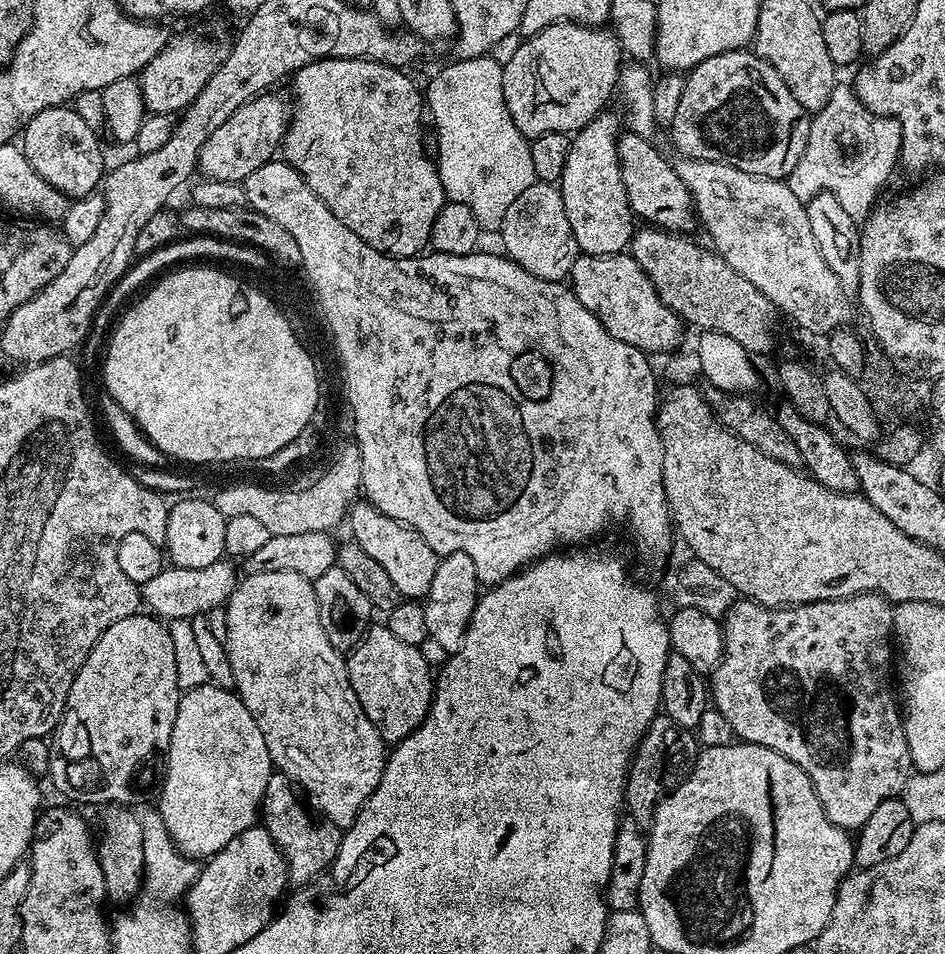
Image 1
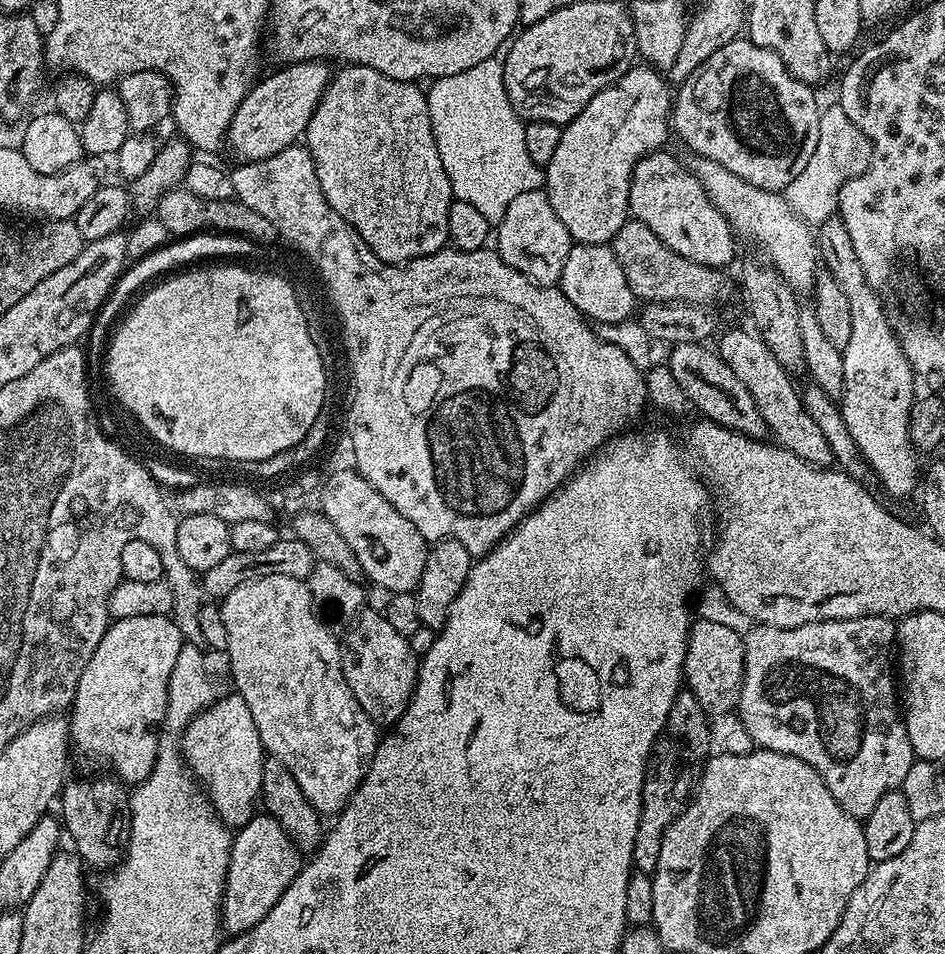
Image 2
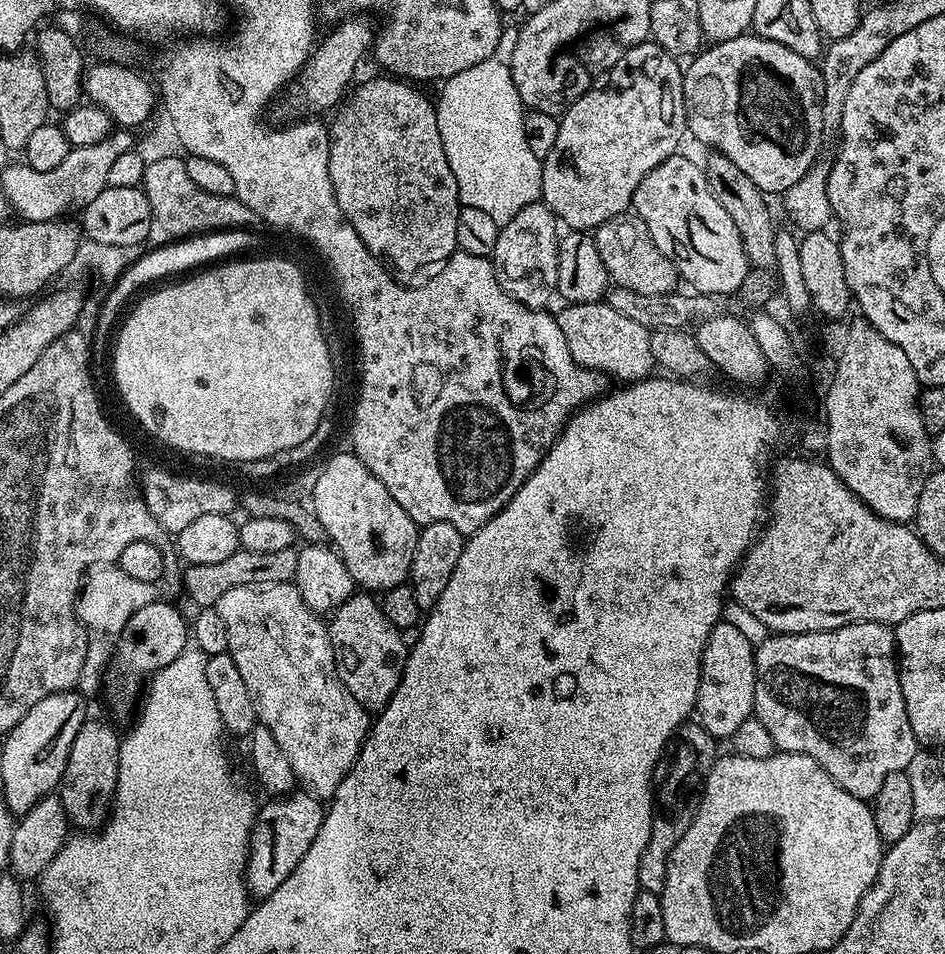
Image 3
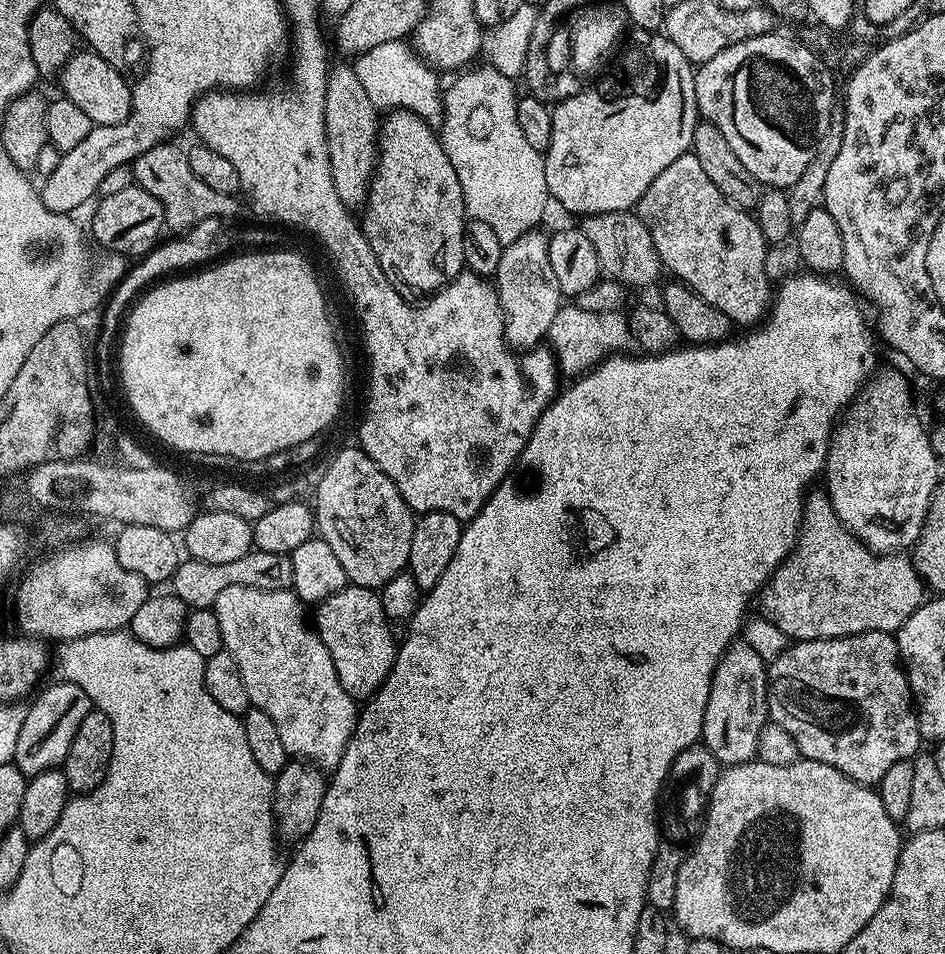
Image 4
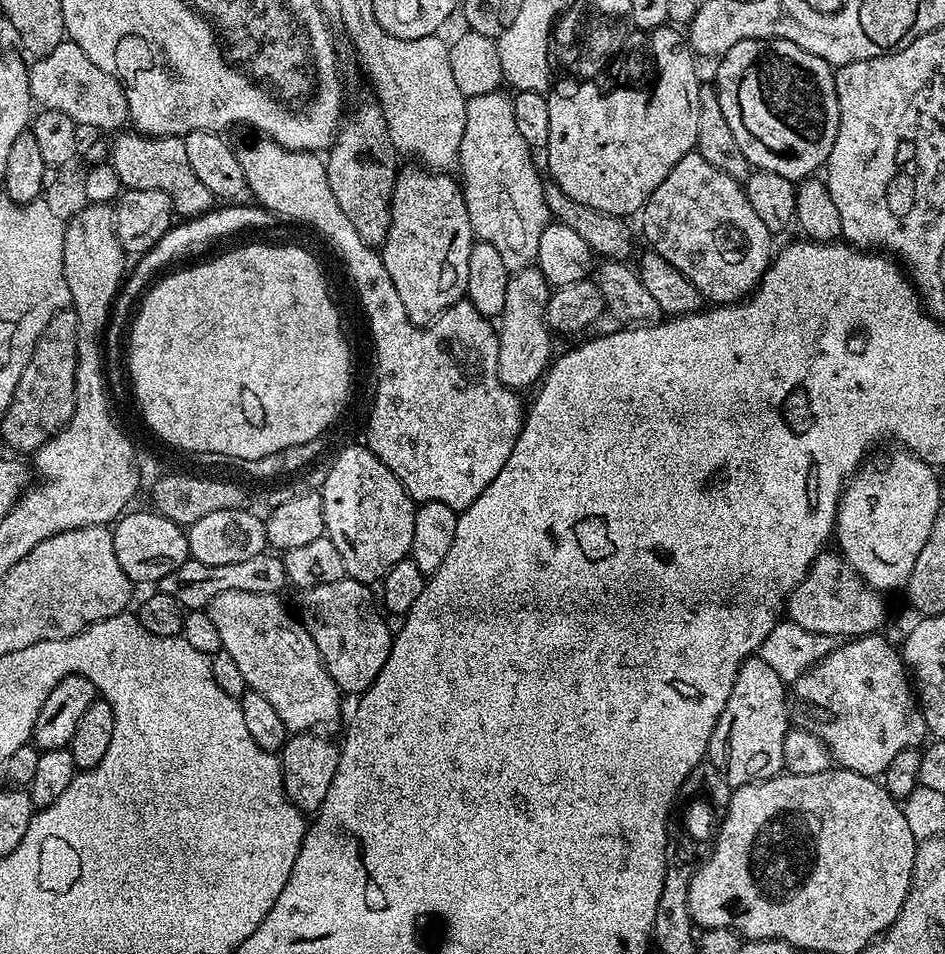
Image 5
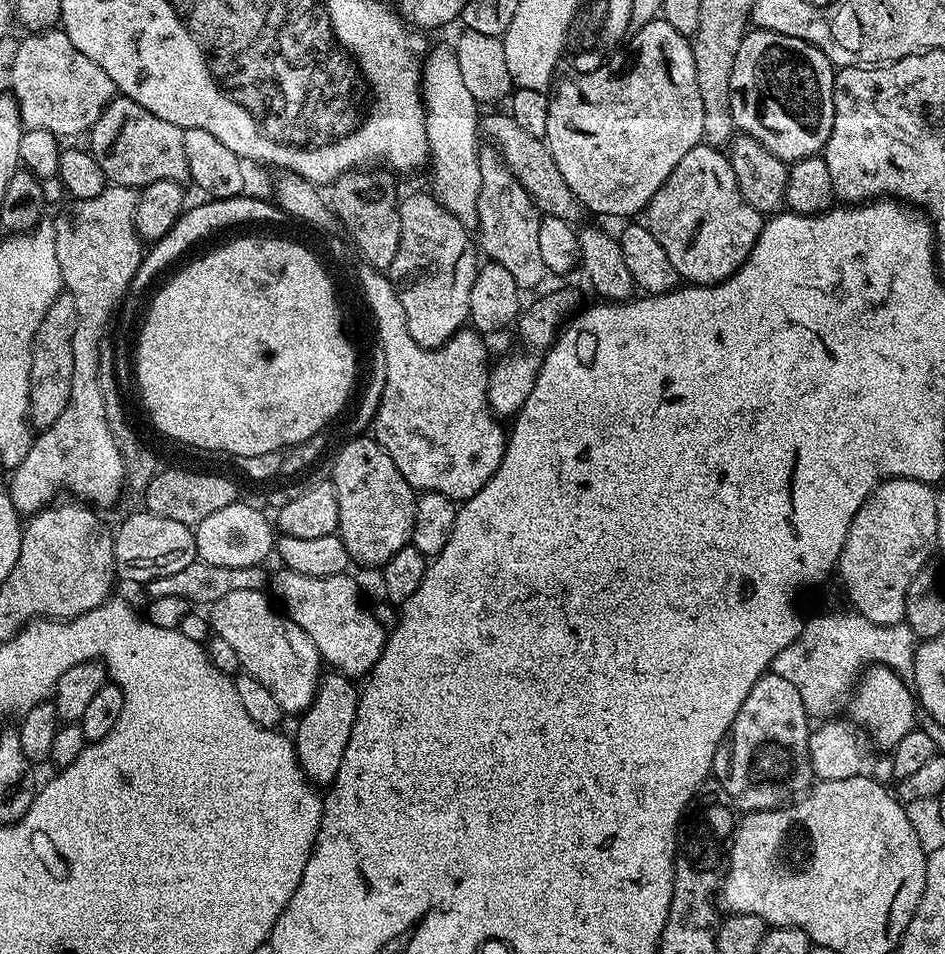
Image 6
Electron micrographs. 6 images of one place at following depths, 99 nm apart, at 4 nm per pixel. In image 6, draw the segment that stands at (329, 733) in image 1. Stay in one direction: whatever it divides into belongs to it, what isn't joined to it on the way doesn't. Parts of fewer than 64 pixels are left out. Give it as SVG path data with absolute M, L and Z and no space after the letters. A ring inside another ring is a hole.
M234 590L234 594L226 594L226 598L218 598L210 605L210 628L236 651L241 669L258 682L262 682L262 686L266 686L270 694L274 694L274 699L278 706L282 706L284 713L302 714L312 704L316 689L320 687L322 661L306 630L289 620L283 611L275 612L271 603L273 604L273 601L264 592Z

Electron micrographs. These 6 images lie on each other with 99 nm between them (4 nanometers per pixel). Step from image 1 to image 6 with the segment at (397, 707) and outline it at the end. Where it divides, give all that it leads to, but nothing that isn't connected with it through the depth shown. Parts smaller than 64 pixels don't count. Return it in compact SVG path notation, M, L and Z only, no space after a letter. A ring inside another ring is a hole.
M281 567L279 571L277 576L271 577L271 595L284 603L282 608L288 619L306 630L321 661L343 676L367 677L382 654L386 631L375 620L373 613L368 608L364 609L364 604L360 601L360 588L351 580L351 575L310 578L285 567Z

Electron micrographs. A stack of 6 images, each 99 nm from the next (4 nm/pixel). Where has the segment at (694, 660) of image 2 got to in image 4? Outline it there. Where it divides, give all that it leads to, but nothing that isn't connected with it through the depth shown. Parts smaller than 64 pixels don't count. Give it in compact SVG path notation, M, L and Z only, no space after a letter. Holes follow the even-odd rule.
M737 639L724 651L714 670L714 678L710 686L710 702L706 702L706 714L702 718L700 731L702 743L710 750L710 754L714 754L714 758L720 761L721 765L747 764L748 761L757 759L758 734L769 720L768 664L758 656L757 651L748 645L745 639Z

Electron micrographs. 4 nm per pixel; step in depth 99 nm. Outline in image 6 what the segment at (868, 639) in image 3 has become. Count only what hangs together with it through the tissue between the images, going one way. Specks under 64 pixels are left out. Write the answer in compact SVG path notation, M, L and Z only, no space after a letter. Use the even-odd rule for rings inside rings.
M884 664L871 665L859 673L846 708L847 706L847 719L863 729L871 743L873 740L878 747L885 750L896 748L898 742L902 742L902 738L906 738L906 734L917 727L918 700L909 681Z

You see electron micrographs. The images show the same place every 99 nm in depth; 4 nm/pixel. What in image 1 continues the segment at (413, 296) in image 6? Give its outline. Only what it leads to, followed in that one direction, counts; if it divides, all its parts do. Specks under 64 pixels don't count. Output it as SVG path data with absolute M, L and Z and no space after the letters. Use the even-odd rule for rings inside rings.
M358 58L315 60L296 69L290 80L293 96L291 99L294 103L290 108L288 129L282 145L284 163L294 166L294 170L298 170L298 174L302 174L306 186L310 186L310 190L314 190L314 194L318 194L318 198L322 198L322 202L326 202L326 206L330 206L334 218L338 218L338 222L342 222L342 226L350 226L350 230L354 230L354 234L358 234L358 238L362 238L362 242L374 246L374 250L385 252L388 256L414 256L423 253L429 247L431 226L435 223L438 212L446 203L437 161L433 157L431 160L427 150L424 149L424 128L420 125L420 115L425 115L426 104L422 99L421 89L420 92L416 89L415 82L407 76L408 74L407 71L391 68L389 64L383 64L377 60L359 60Z

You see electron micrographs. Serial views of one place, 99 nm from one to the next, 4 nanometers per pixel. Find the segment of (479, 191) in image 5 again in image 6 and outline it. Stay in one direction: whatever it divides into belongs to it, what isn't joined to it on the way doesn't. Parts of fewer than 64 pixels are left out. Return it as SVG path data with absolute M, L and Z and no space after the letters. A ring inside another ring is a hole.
M488 146L481 151L480 165L484 194L478 196L479 247L489 261L500 263L506 270L510 270L519 289L536 288L546 277L542 253L538 247L541 212L495 148Z

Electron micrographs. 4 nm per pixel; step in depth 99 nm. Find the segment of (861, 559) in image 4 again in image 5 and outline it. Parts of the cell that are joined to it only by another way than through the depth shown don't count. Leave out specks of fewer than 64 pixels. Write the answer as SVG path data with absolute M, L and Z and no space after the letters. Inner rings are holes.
M825 550L813 562L812 569L802 578L802 582L788 595L786 616L803 630L818 635L835 638L871 636L885 627L884 600L881 593L864 583L863 578L846 563L839 551Z

